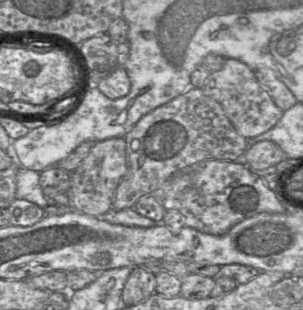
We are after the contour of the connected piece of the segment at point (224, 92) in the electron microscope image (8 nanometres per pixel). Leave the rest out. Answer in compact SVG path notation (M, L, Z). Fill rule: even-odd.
M226 59L220 70L211 72L202 90L222 106L235 130L246 139L270 130L283 114L268 92L259 84L255 71L237 59Z

